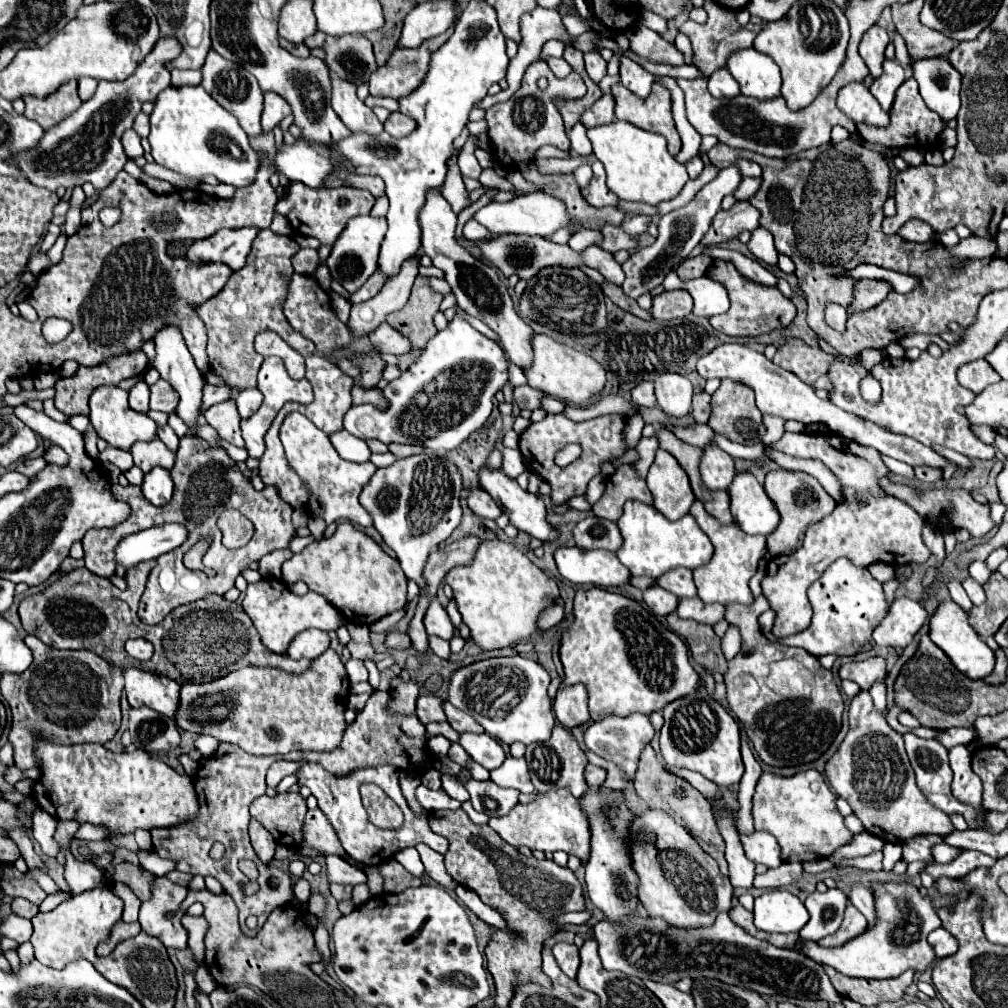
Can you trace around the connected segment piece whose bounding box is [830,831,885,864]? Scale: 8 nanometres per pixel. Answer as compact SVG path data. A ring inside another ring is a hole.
M861 832L853 836L852 842L848 846L842 846L840 850L834 852L830 858L832 864L836 864L842 858L856 858L856 856L866 856L872 852L882 851L885 841L869 832Z

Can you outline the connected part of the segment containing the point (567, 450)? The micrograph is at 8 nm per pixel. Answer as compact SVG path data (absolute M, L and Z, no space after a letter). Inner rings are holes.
M568 444L568 446L564 446L558 454L556 454L556 464L558 466L568 466L570 462L574 462L576 458L578 458L578 454L582 452L582 448L580 448L580 444Z

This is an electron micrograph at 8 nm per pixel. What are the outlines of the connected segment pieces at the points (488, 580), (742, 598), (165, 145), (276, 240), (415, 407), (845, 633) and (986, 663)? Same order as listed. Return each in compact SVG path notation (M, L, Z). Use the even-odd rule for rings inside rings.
M486 540L476 552L472 566L458 566L446 574L446 582L454 590L454 602L462 614L462 622L470 628L470 636L482 650L504 648L510 642L528 640L536 634L536 618L544 606L558 598L558 586L548 578L526 554L514 544L502 540Z
M698 500L692 504L690 514L694 516L698 526L704 530L704 534L714 544L712 560L708 564L704 564L704 566L694 570L694 584L698 588L698 598L704 600L706 604L712 604L712 602L720 602L720 604L728 604L728 602L752 604L754 598L750 594L748 582L756 574L758 560L766 552L766 538L764 536L748 536L734 522L732 524L716 522L716 518L706 514L704 506Z
M202 86L166 88L156 98L156 108L150 114L150 136L154 160L174 172L198 178L212 174L224 184L236 188L254 182L260 168L260 156L248 142L238 120L226 112Z
M262 230L262 232L268 234L257 235L252 243L248 264L230 276L228 284L220 294L216 294L212 300L208 300L204 306L198 308L198 316L208 328L210 366L218 376L222 376L222 380L228 386L234 386L236 390L256 386L256 374L264 360L254 350L254 336L260 332L266 330L276 332L302 356L314 352L314 344L308 338L304 338L300 332L296 332L288 324L282 312L282 304L286 300L286 280L294 274L290 260L300 246L291 237L274 234L272 230ZM280 236L283 237L283 243Z
M454 316L444 330L440 330L432 340L428 340L418 360L406 372L402 372L400 378L388 382L388 386L382 390L390 406L386 410L380 410L376 404L352 406L344 416L344 428L362 440L374 438L384 444L398 442L398 444L418 444L428 450L438 450L438 448L454 450L474 430L484 426L494 406L492 404L494 394L506 384L506 380L508 380L508 370L502 348L484 334L480 334L476 328L472 328L468 320Z
M848 558L836 560L824 576L820 576L808 590L808 598L814 610L812 624L788 638L778 639L772 633L764 634L772 642L784 642L788 646L798 646L810 652L812 656L836 654L840 658L854 656L868 640L872 630L886 616L886 596L882 584L874 580L868 568L854 566Z
M944 600L938 604L936 612L930 616L930 632L928 636L932 642L944 650L944 654L952 660L952 664L966 674L972 680L986 678L994 668L994 652L988 648L988 644L974 632L974 628L968 624L968 614L952 600Z

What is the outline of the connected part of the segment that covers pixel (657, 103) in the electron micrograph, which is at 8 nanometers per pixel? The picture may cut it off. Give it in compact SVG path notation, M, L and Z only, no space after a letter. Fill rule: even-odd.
M654 82L648 98L636 98L622 84L612 86L612 96L616 100L616 118L636 124L642 130L662 134L668 140L668 152L676 156L680 152L680 136L672 118L670 92Z

